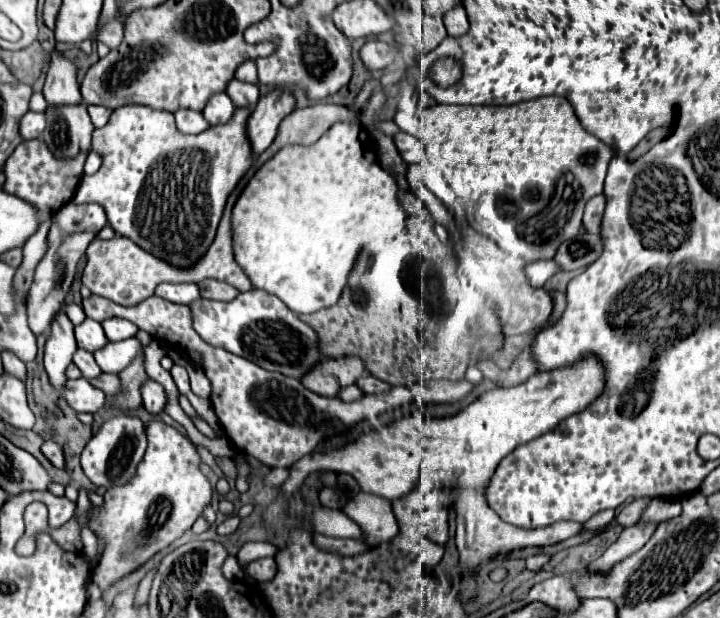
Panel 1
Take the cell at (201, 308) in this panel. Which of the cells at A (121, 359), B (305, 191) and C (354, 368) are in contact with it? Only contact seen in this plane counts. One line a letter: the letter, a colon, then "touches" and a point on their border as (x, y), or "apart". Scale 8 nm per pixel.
A: apart
B: touches (278, 299)
C: touches (312, 368)

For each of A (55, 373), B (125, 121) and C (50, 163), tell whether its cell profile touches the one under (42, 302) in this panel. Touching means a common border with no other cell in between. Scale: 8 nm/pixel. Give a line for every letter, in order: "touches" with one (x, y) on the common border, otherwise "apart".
A: touches (52, 320)
B: touches (94, 203)
C: touches (60, 208)

